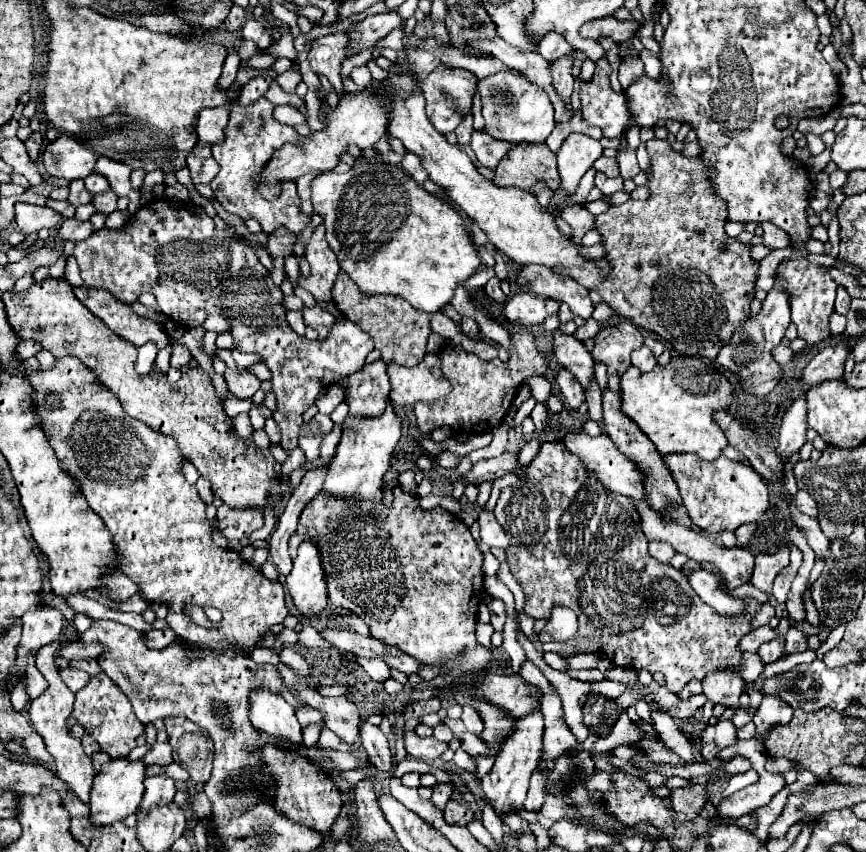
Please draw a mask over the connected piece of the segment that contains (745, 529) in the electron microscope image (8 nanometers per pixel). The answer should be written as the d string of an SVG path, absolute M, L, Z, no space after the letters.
M746 523L746 525L742 525L740 529L736 529L734 533L736 533L736 537L738 537L738 545L740 545L740 547L748 547L748 543L750 543L752 537L756 535L756 531L758 531L758 523Z

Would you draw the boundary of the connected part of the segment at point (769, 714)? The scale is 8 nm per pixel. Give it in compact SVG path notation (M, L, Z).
M764 697L754 713L752 723L756 725L756 739L766 739L768 731L776 725L784 725L792 719L792 709L778 697Z

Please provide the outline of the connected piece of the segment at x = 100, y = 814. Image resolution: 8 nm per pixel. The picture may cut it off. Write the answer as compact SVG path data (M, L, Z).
M114 759L102 767L96 775L92 791L90 791L90 821L92 825L112 825L116 821L126 819L128 815L138 811L138 805L144 795L144 777L146 777L144 761L130 763L128 759Z

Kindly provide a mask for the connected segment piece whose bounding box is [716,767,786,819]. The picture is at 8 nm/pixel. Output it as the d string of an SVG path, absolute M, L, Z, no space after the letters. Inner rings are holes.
M764 767L756 769L756 773L760 775L758 781L754 785L750 785L748 789L742 789L730 797L726 797L718 807L718 815L720 817L732 817L738 819L740 815L748 815L758 807L764 807L772 801L772 797L782 791L786 787L786 779L784 775L774 775L768 773Z

